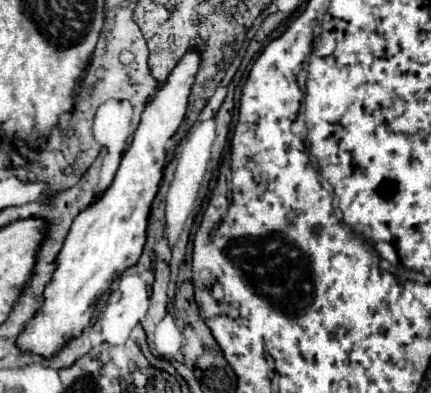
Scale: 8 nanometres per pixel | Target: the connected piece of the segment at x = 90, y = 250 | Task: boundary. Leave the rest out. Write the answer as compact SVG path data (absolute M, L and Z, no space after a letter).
M189 51L175 65L165 85L157 89L155 99L147 103L133 143L123 155L111 187L73 221L63 249L55 259L53 277L43 291L43 305L27 321L27 325L23 325L23 331L17 337L17 345L21 351L41 355L45 359L59 353L59 349L63 349L67 341L73 341L75 337L79 337L79 333L85 331L97 307L97 301L111 287L113 279L139 261L145 245L145 229L151 203L159 191L159 183L163 177L167 157L165 145L183 121L199 61L201 55L197 51Z

